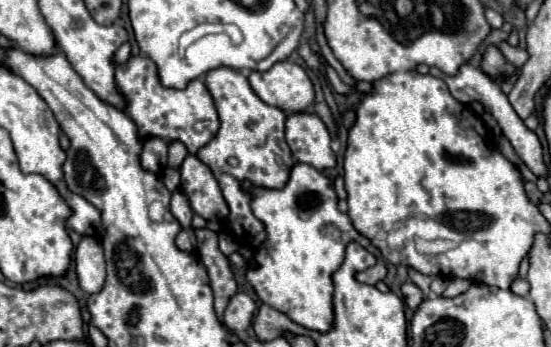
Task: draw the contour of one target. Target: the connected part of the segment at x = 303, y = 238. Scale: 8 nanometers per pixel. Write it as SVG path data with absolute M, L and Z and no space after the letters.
M295 163L283 189L257 187L243 181L243 191L249 193L253 215L265 225L267 233L265 241L255 249L255 265L247 267L245 279L269 307L289 315L295 323L307 329L327 331L333 323L331 275L343 263L349 241L357 241L377 257L373 267L357 273L357 281L375 285L385 279L387 265L381 251L353 227L349 215L337 209L337 193L329 177L321 171L311 165Z

